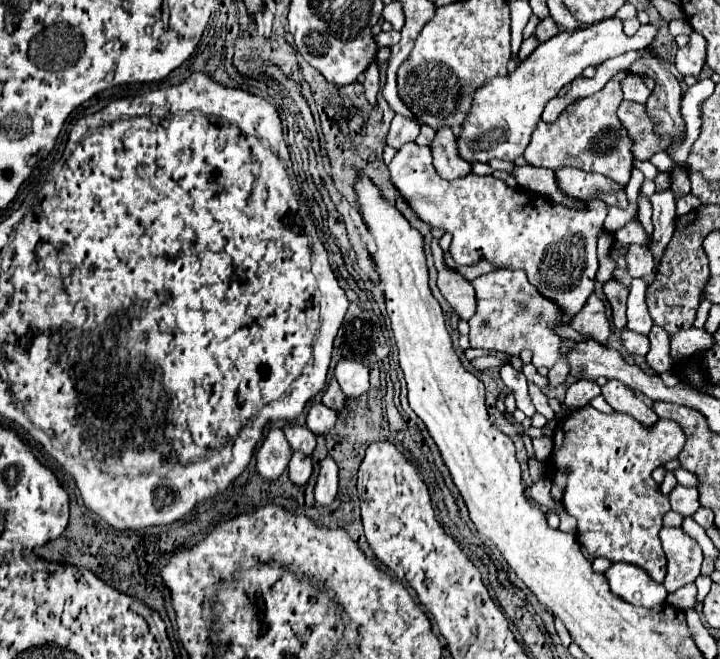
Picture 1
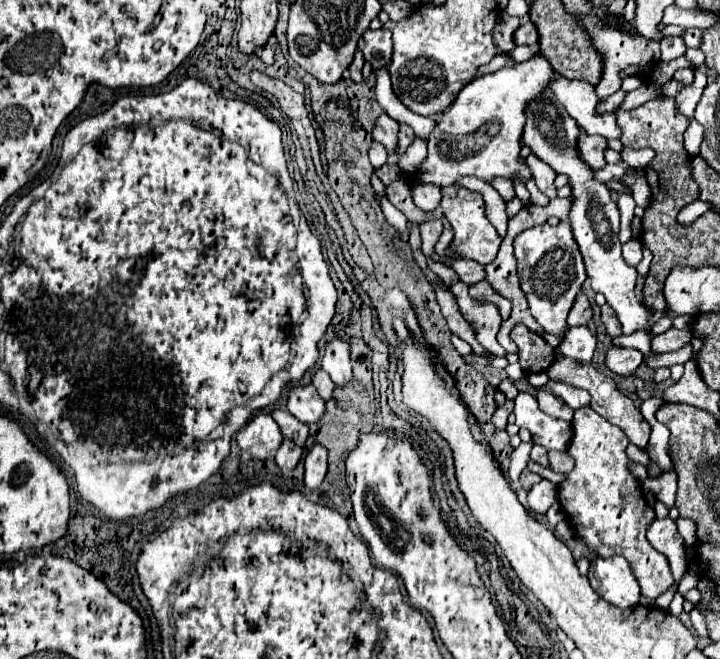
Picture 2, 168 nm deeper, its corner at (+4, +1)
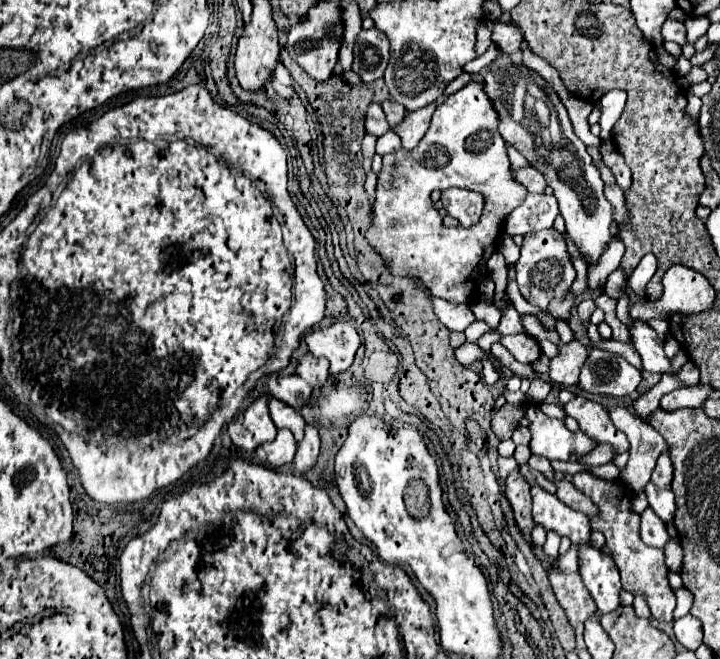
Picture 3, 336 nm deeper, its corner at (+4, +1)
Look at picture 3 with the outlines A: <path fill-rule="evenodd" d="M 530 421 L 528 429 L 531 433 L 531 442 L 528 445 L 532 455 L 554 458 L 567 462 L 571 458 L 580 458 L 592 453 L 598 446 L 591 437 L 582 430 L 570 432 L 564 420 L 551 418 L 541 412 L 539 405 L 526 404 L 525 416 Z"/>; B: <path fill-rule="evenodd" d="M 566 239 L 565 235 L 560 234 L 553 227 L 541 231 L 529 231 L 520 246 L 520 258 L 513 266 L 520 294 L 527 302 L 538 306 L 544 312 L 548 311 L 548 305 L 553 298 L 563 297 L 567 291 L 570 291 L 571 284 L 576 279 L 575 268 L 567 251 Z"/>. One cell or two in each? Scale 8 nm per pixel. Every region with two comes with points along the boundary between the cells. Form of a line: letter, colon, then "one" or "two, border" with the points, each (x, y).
A: one
B: one

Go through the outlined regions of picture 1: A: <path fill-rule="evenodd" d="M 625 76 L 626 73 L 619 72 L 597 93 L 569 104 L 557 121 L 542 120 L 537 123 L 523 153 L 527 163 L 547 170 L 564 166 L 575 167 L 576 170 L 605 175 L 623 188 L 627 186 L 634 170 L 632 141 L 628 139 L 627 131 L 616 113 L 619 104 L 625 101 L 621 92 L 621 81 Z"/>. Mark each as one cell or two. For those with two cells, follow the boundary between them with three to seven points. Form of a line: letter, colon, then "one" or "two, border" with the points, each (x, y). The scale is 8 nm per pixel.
A: one

